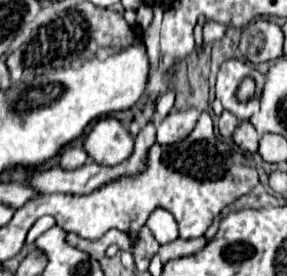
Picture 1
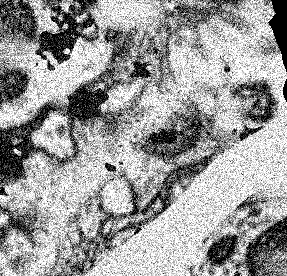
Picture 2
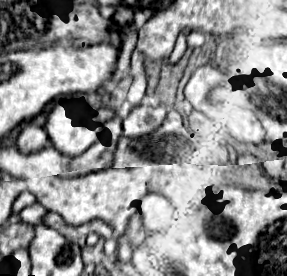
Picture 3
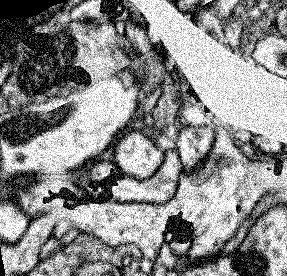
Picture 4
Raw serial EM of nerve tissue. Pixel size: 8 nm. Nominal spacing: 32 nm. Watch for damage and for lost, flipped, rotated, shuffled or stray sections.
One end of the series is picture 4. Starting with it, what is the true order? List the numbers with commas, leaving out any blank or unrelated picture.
4, 3, 1, 2

